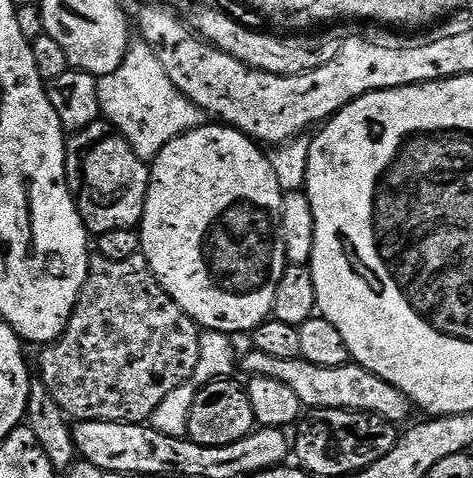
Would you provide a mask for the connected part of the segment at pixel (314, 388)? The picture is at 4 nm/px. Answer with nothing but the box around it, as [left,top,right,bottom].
[240,349,411,423]

